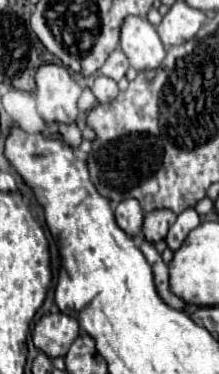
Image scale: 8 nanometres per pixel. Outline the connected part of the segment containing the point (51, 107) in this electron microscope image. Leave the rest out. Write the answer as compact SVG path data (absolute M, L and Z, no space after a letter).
M42 62L36 72L36 106L46 122L70 124L78 116L78 98L82 86L76 82L74 72L60 64Z

